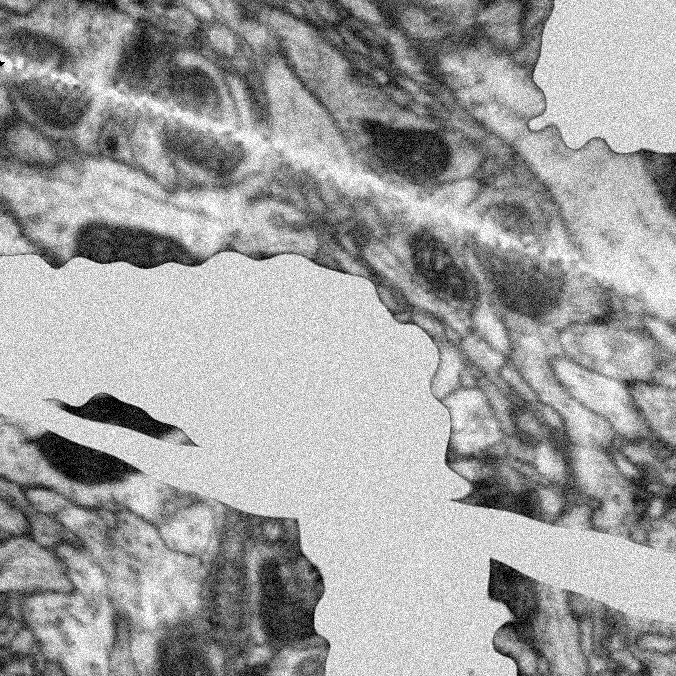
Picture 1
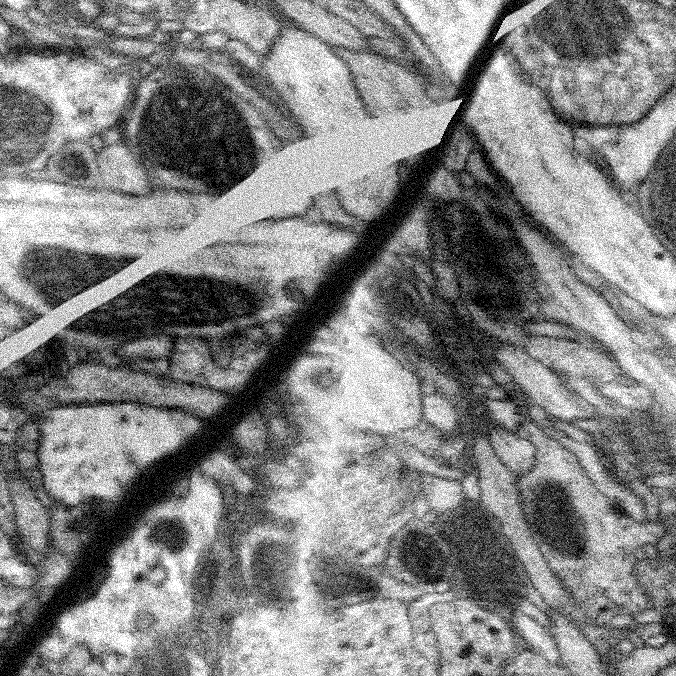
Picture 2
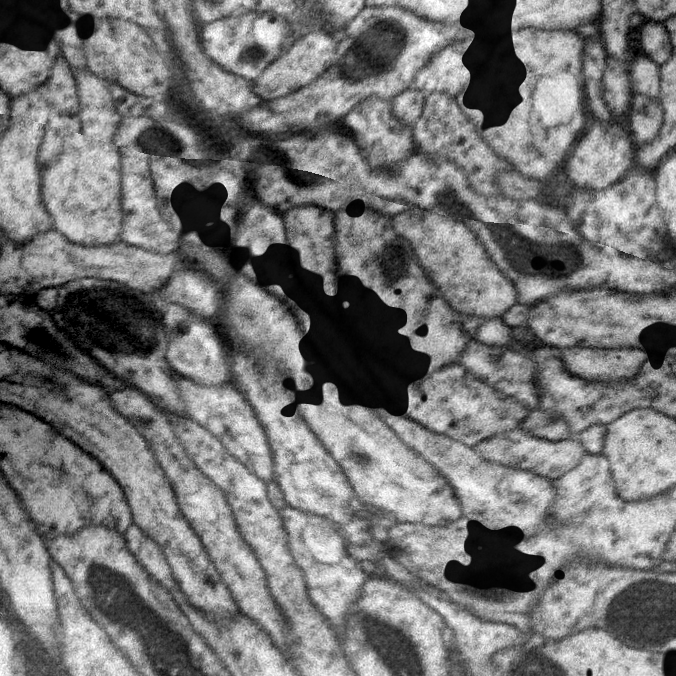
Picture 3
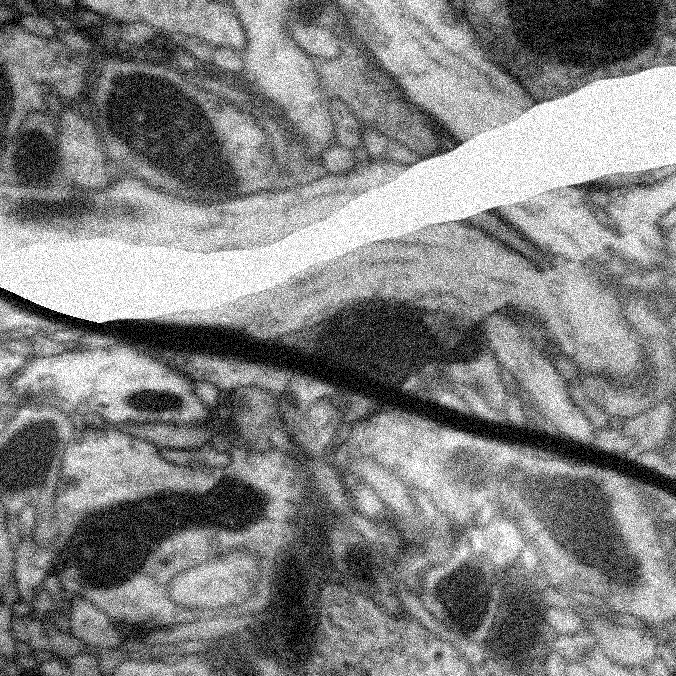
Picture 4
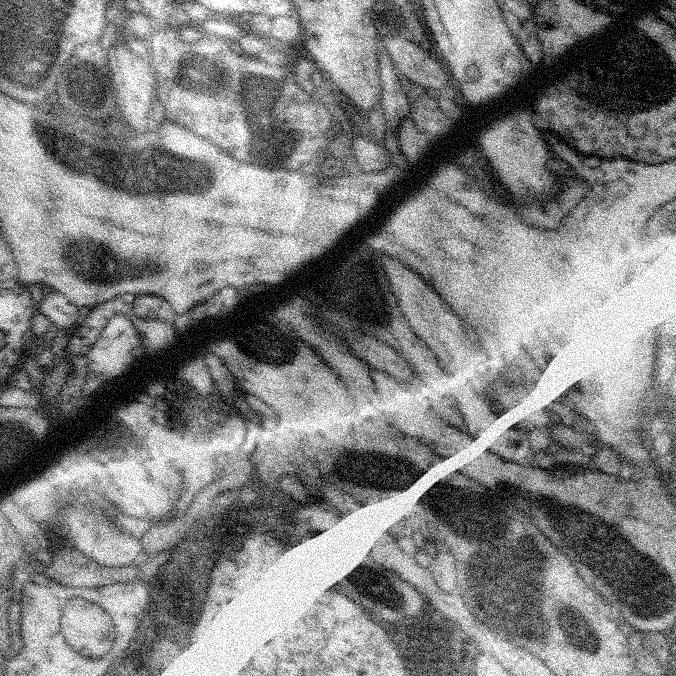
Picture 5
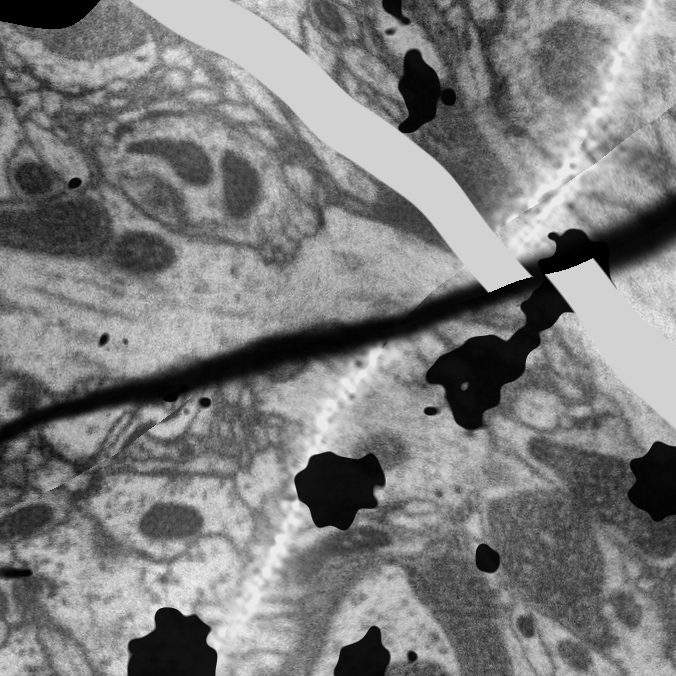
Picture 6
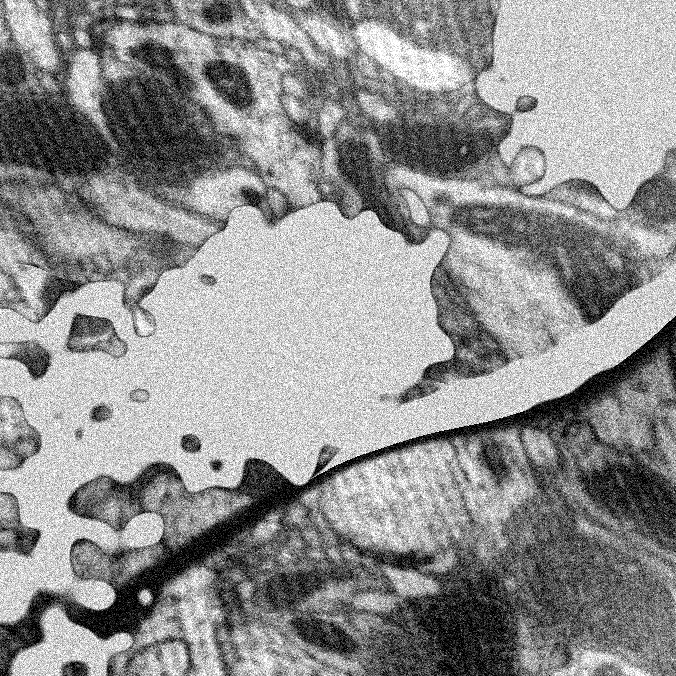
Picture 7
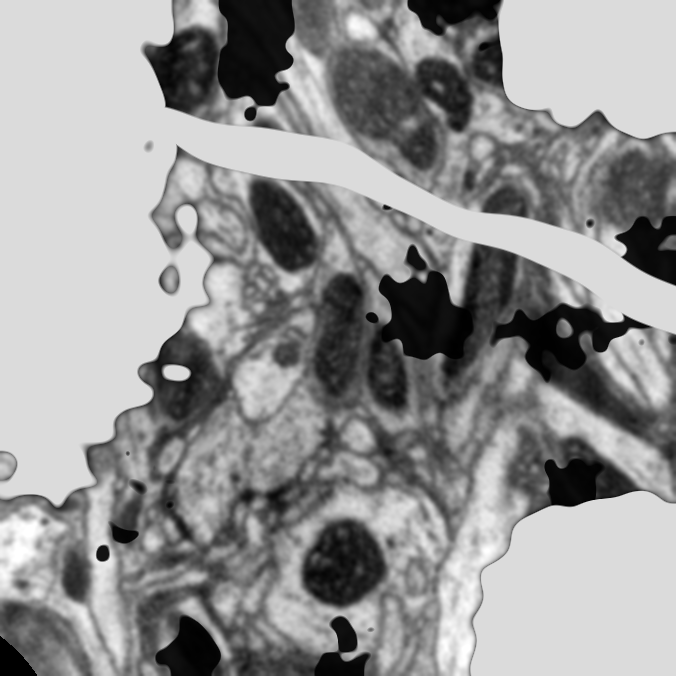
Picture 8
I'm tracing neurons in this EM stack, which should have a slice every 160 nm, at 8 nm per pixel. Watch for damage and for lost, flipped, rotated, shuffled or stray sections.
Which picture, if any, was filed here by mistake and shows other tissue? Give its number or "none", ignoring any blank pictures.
3

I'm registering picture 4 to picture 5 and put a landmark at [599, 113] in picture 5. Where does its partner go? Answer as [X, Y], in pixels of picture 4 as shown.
[587, 74]

